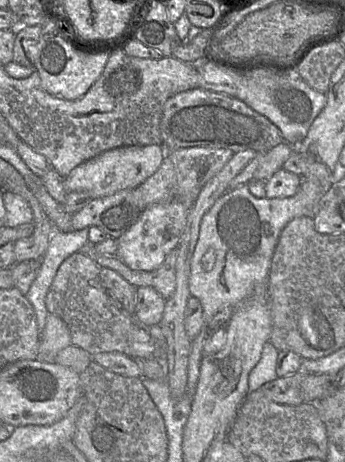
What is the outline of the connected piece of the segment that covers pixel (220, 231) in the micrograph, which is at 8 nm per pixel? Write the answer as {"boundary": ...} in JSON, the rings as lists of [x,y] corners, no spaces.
{"boundary":[[[315,177],[302,178],[298,191],[293,196],[285,198],[257,198],[250,193],[247,185],[243,185],[236,189],[228,189],[203,216],[199,237],[191,259],[189,278],[191,296],[196,297],[201,302],[205,320],[203,328],[192,341],[189,356],[187,394],[191,398],[196,393],[201,362],[206,357],[203,355],[203,343],[207,337],[208,323],[222,307],[226,305],[236,307],[246,300],[258,285],[268,282],[272,257],[281,231],[297,217],[314,218],[323,194],[320,182]]]}

